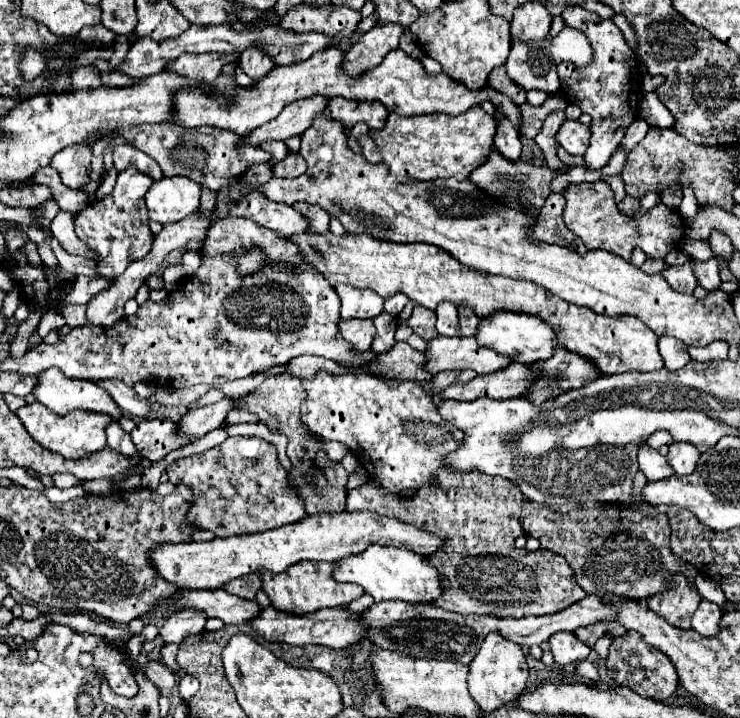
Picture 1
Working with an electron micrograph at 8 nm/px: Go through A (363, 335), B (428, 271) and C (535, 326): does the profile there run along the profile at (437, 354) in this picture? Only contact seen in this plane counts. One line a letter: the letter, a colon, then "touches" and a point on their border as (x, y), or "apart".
A: apart
B: apart
C: touches (492, 349)

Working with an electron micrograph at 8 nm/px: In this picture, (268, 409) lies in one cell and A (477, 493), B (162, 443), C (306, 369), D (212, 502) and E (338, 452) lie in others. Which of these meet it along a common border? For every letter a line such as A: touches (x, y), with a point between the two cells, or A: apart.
A: touches (346, 500)
B: apart
C: touches (294, 377)
D: touches (296, 493)
E: touches (328, 454)

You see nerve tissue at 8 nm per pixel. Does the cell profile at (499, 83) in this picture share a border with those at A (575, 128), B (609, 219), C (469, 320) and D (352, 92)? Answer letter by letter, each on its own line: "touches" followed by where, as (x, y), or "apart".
A: apart
B: apart
C: apart
D: touches (504, 94)

